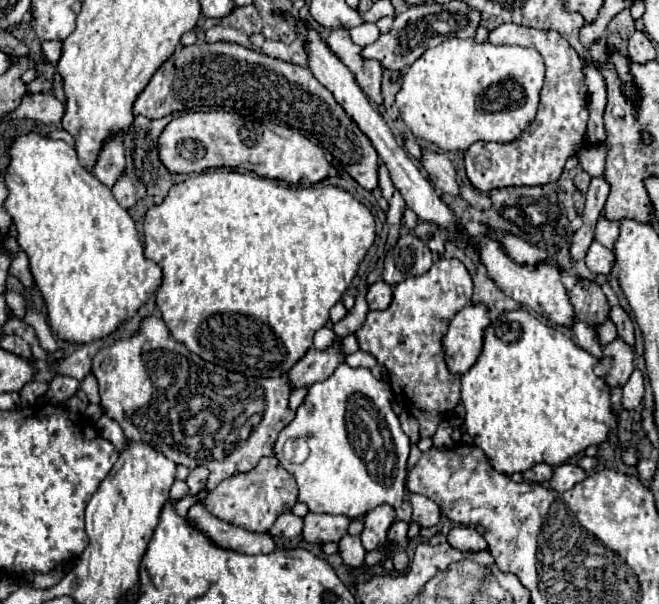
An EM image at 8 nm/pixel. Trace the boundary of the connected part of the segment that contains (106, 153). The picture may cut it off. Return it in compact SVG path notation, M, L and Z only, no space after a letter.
M112 134L100 154L98 154L98 160L94 164L94 176L106 184L108 188L114 186L114 182L118 180L118 176L122 174L124 170L124 148L122 148L122 142L124 142L124 136L122 134Z

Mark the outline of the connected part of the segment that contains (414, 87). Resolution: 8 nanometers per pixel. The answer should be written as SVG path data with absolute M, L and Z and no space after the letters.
M450 38L444 40L442 44L428 48L404 74L404 82L402 82L402 90L396 94L396 104L400 108L400 114L406 122L406 126L412 130L414 136L428 140L432 144L436 144L442 150L468 150L474 142L482 140L482 142L498 142L498 144L510 144L510 140L518 140L518 136L522 136L522 132L530 126L530 122L536 116L536 108L538 108L538 96L540 96L540 88L544 82L544 60L540 56L538 50L532 48L520 48L520 46L494 46L490 42L476 42L474 38L466 38L466 40L458 40L458 38Z

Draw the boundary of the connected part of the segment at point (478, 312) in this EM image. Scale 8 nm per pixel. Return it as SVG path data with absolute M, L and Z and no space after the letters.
M468 304L452 318L446 336L442 338L444 360L452 374L466 374L478 360L486 326L488 310L482 304Z

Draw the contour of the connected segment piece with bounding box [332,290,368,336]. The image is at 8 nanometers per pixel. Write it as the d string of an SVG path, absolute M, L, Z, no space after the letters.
M362 290L358 296L356 296L356 304L352 308L352 312L340 320L338 324L334 324L332 330L338 334L338 336L346 336L346 334L352 334L356 332L356 328L366 320L366 314L368 314L368 302L366 302L366 290Z

